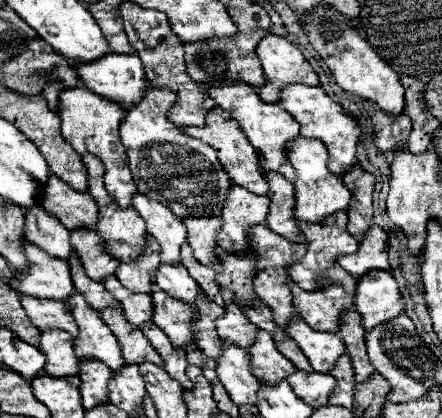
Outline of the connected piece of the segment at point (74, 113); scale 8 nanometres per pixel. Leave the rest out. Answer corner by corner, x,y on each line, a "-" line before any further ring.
65,88
61,92
61,108
57,108
61,116
61,134
63,138
79,152
91,152
105,166
105,188
119,202
119,206
131,206
131,196
135,192
135,182
131,178
127,166
127,154
119,140
119,124
125,116
123,108
117,108
111,100
89,92
87,88

